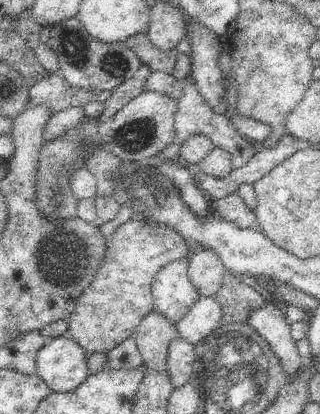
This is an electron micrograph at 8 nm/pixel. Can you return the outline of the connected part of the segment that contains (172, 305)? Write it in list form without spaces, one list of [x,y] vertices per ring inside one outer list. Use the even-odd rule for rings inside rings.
[[[188,258],[165,265],[151,283],[153,309],[175,326],[198,301],[199,295],[188,279]]]

